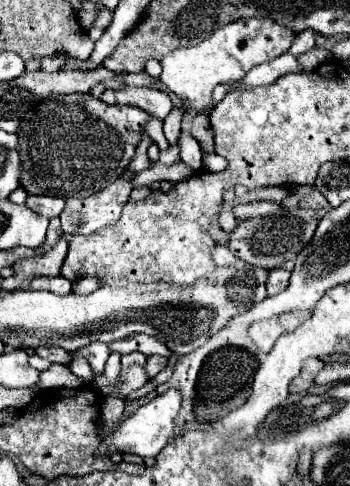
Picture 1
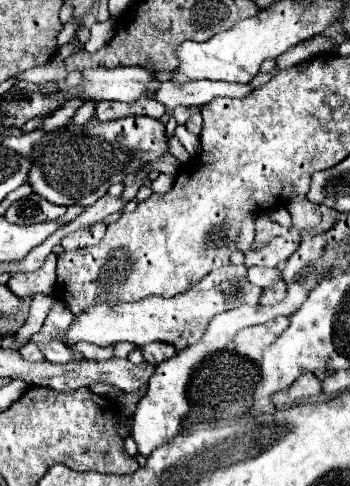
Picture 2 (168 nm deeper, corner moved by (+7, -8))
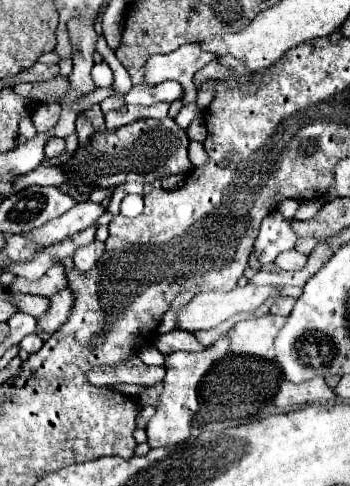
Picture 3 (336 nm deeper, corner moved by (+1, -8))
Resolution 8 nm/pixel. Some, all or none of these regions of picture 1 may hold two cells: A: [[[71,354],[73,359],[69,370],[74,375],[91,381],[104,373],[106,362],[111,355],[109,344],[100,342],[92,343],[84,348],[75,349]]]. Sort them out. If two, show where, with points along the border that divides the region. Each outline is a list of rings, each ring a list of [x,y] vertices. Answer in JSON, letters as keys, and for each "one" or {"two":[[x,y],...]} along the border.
{"A":{"two":[[73,357],[81,356],[88,363],[94,377]]}}

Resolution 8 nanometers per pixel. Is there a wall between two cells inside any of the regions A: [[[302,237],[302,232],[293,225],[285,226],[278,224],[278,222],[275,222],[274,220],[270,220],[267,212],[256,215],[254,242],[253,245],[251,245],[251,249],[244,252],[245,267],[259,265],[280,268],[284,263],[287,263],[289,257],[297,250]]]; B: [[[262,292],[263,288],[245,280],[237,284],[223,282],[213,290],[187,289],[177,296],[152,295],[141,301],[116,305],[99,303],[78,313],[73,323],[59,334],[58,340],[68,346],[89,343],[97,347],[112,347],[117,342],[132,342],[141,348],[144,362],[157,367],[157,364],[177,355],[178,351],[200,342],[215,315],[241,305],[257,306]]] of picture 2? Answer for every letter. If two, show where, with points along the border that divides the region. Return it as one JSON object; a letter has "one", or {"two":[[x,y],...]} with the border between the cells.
{"A":"one","B":{"two":[[140,347],[149,342],[167,342],[177,351]]}}

